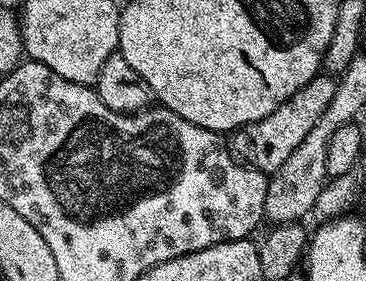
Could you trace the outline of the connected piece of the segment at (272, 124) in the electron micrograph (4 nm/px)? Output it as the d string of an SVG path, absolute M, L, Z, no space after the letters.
M319 74L311 78L292 98L288 98L268 118L260 118L254 124L248 124L245 128L231 132L228 136L228 147L235 160L255 168L260 172L272 174L280 166L284 166L284 161L288 159L288 154L300 146L300 142L308 135L308 130L320 122L320 114L328 110L328 102L332 102L334 93L335 77Z

